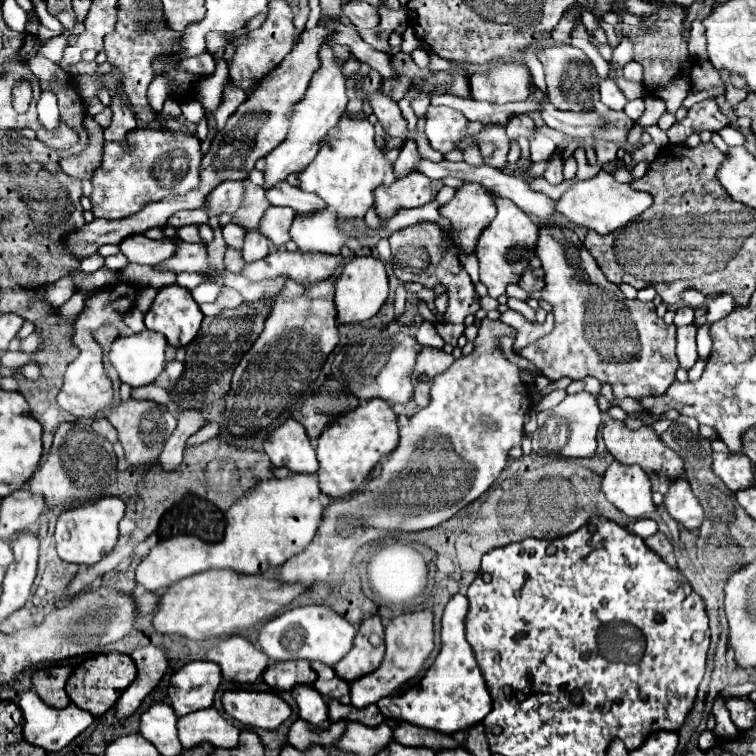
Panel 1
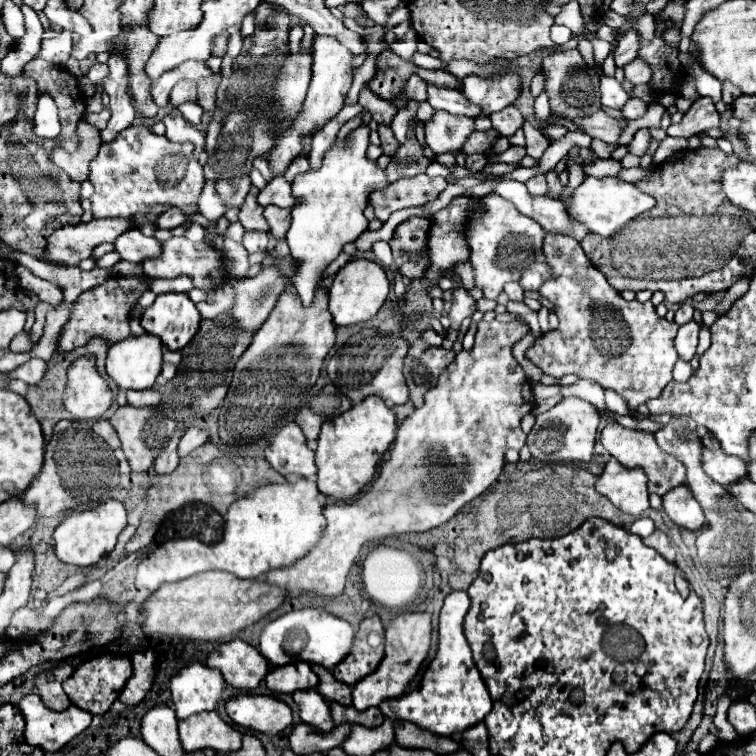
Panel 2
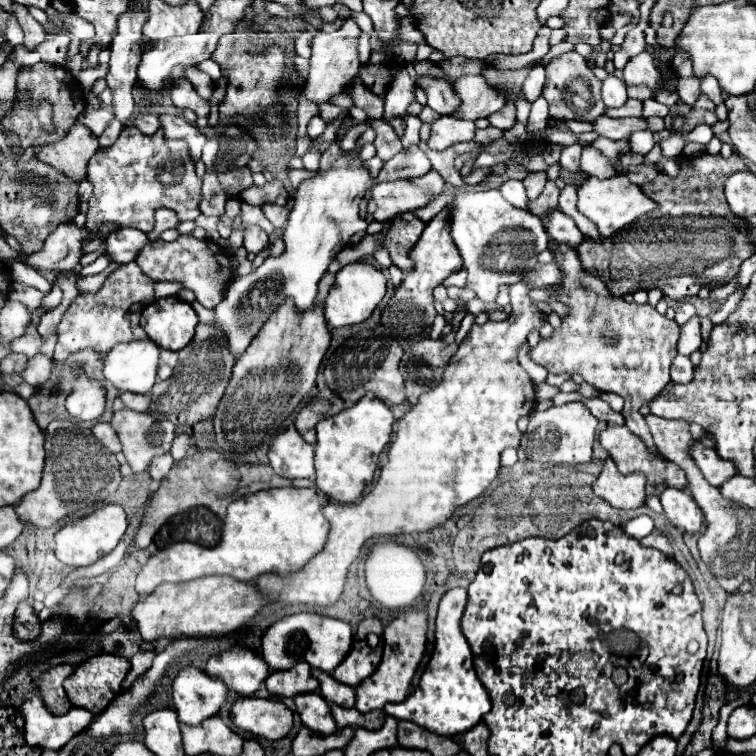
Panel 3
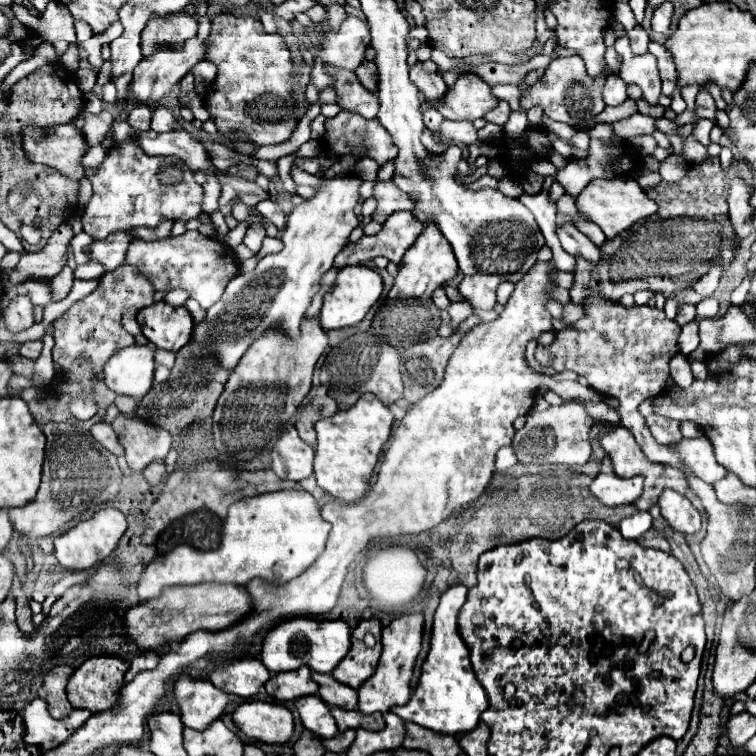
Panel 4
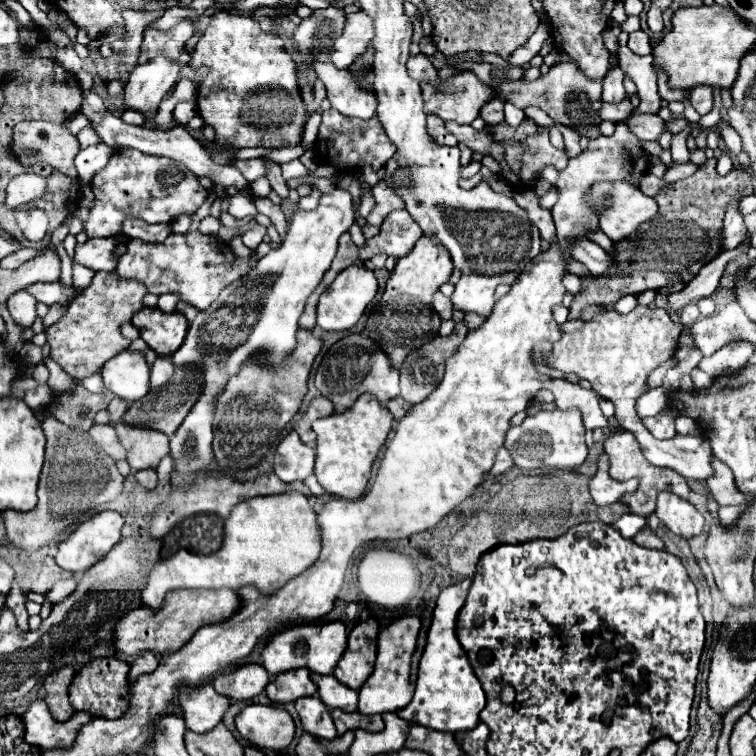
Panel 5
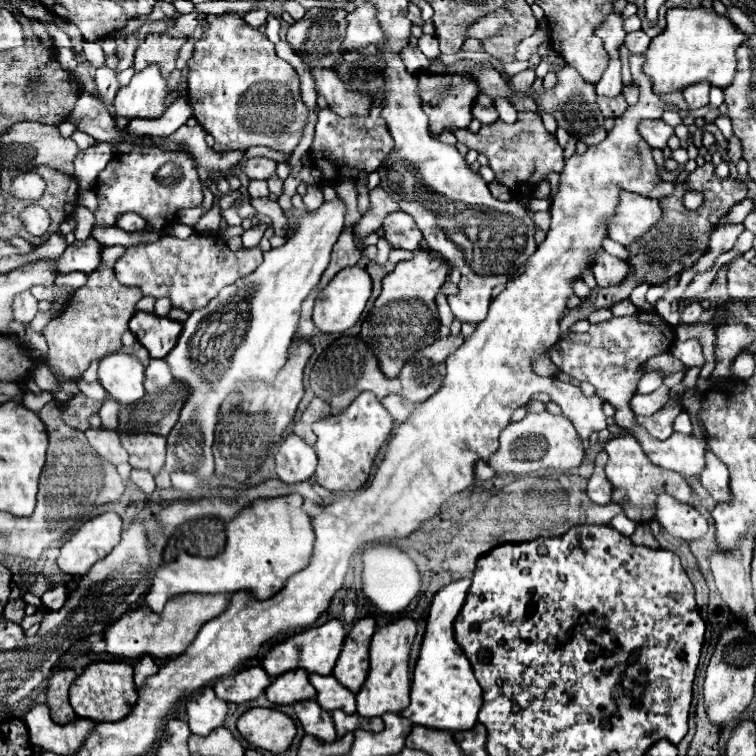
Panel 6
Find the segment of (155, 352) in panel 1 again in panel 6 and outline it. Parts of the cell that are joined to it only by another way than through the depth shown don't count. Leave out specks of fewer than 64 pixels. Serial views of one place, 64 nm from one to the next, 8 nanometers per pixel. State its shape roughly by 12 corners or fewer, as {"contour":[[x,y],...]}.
{"contour":[[132,354],[102,358],[98,376],[120,404],[144,396],[144,366]]}

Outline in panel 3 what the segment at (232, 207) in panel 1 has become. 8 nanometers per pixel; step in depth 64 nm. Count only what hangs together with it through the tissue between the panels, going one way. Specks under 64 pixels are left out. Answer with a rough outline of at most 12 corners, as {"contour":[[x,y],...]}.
{"contour":[[248,168],[218,174],[228,198],[238,198],[240,188],[252,186]]}

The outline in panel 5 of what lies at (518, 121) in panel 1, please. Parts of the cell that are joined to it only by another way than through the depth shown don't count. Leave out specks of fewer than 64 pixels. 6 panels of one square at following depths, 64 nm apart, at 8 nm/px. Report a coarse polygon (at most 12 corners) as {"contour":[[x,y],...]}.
{"contour":[[500,98],[480,110],[490,126],[504,122],[504,102]]}

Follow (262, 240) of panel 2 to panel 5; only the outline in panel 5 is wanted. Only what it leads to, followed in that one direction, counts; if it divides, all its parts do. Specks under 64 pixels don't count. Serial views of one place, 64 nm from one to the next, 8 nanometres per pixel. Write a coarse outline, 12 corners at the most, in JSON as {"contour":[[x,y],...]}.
{"contour":[[256,224],[244,232],[242,242],[256,250],[266,236],[266,228]]}

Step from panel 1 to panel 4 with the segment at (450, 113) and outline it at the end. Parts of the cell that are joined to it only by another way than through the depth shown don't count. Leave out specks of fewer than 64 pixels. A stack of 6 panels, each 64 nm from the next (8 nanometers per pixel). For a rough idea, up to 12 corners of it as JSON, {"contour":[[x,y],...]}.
{"contour":[[444,120],[438,140],[476,142],[472,122]]}

